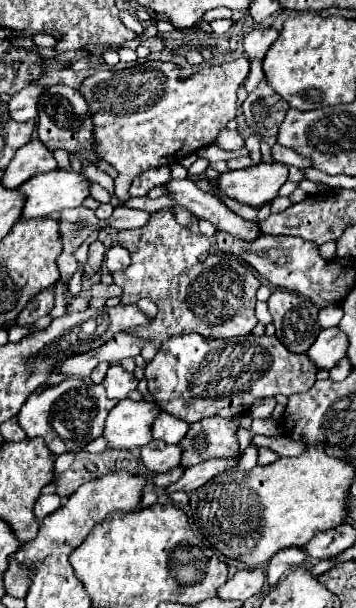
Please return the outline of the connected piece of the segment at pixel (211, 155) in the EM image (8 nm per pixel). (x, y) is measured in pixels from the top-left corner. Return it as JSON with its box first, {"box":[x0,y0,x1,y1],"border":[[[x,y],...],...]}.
{"box":[197,144,248,162],"border":[[[211,144],[203,149],[197,151],[198,157],[203,157],[210,162],[220,161],[220,160],[229,160],[237,157],[247,156],[248,150],[244,147],[236,151],[225,151],[217,147],[215,144]]]}

